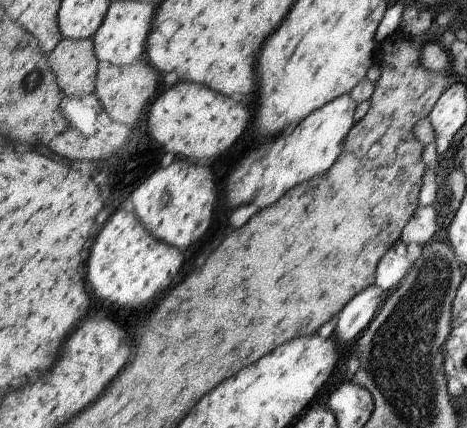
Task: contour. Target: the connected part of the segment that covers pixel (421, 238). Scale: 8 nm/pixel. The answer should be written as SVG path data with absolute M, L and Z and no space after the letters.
M432 205L418 207L403 229L401 242L406 243L406 246L421 243L424 247L438 230L436 215L437 211Z

